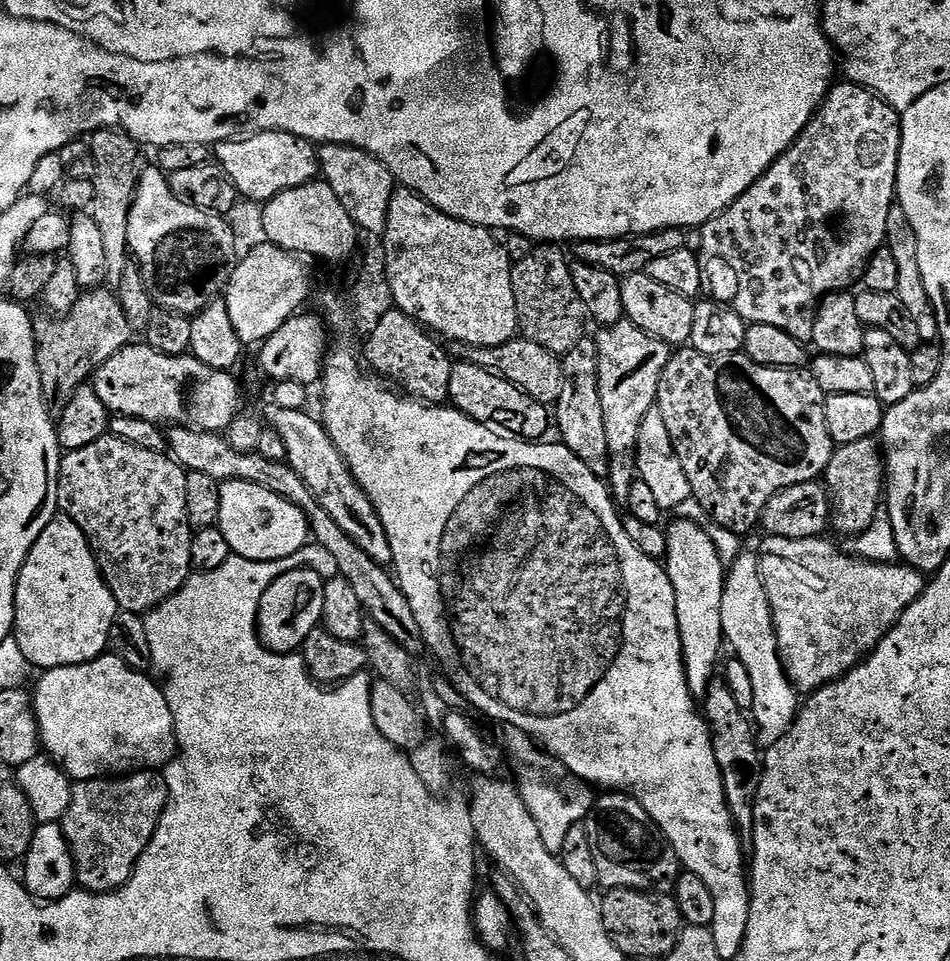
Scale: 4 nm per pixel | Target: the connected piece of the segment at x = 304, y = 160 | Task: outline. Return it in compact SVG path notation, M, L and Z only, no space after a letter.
M255 132L253 136L245 136L235 140L224 140L214 148L215 163L221 164L230 174L230 182L234 182L237 193L248 200L267 202L286 190L294 190L303 184L313 183L321 175L322 169L318 159L317 145L310 140L303 140L289 132Z

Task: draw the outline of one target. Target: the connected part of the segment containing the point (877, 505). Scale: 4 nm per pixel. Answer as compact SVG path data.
M876 436L861 438L859 442L846 442L833 451L830 466L822 477L828 495L832 497L833 529L837 528L845 538L858 535L870 522L874 522L882 508L882 497L886 492L886 461L882 444Z

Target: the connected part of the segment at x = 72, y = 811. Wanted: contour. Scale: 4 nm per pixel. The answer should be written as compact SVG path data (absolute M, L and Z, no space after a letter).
M137 770L131 774L121 775L121 780L108 780L112 778L99 778L94 780L81 780L73 783L72 785L72 797L70 798L70 806L66 810L64 819L62 821L62 827L66 838L68 839L69 846L72 847L72 854L76 858L76 878L79 887L85 892L115 892L117 888L123 886L128 879L132 876L132 871L136 868L138 858L142 858L142 854L146 850L146 846L150 842L150 838L154 834L154 830L158 826L158 822L162 818L164 813L164 807L168 801L168 787L164 781L163 775L156 770Z

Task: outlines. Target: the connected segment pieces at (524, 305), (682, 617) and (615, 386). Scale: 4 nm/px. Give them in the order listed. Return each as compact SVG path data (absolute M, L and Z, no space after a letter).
M536 246L522 261L512 265L512 285L514 286L514 302L516 303L516 322L518 332L523 339L538 342L538 346L550 350L555 356L563 358L567 352L574 350L580 340L585 339L584 332L590 325L590 317L586 310L586 302L578 294L572 277L572 264L569 257L559 252L556 246Z
M679 518L673 521L673 524L666 528L666 571L676 595L678 630L682 638L688 685L693 696L703 698L708 695L710 682L717 675L716 659L720 656L720 647L725 647L726 644L722 630L722 594L726 562L720 557L720 552L714 546L708 528L703 523Z
M626 318L617 324L609 324L599 329L600 333L594 336L598 358L598 394L602 398L602 414L606 422L606 444L608 446L608 475L607 483L610 485L612 499L617 505L627 505L630 498L630 486L638 479L636 469L636 447L638 436L642 430L642 421L652 408L656 407L656 395L662 378L662 370L670 362L673 349L658 338L646 334L634 322Z

